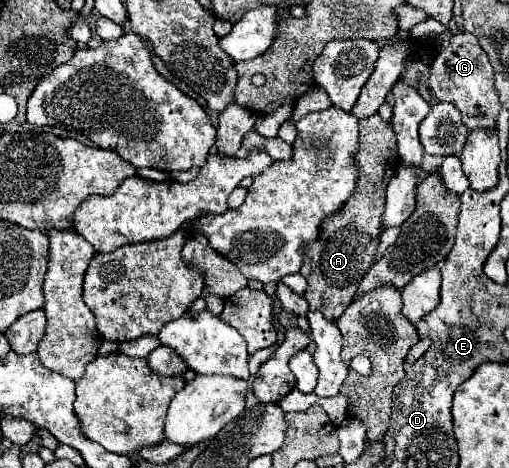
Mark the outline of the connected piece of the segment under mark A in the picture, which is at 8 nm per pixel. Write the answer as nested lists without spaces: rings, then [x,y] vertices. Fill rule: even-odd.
[[[379,113],[359,121],[359,147],[355,155],[359,173],[357,187],[341,211],[323,219],[321,235],[305,247],[301,275],[307,279],[309,287],[303,297],[309,303],[309,311],[321,311],[329,321],[337,321],[349,307],[363,275],[375,261],[373,255],[381,237],[381,215],[385,211],[385,189],[399,165],[393,151],[397,151],[395,131],[381,119]]]

